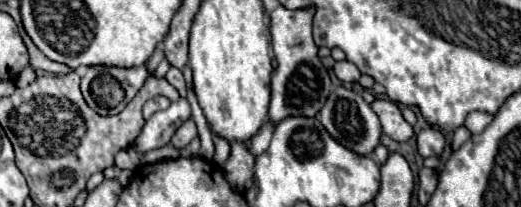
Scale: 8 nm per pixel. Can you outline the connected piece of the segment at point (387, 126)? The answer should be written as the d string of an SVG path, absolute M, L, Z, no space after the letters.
M375 99L371 103L373 111L381 119L383 133L387 133L395 141L407 141L413 137L413 127L403 119L399 107L389 99Z

